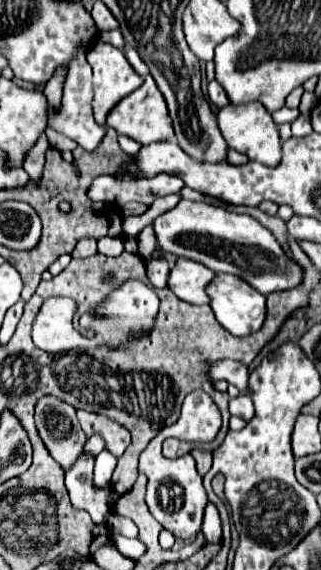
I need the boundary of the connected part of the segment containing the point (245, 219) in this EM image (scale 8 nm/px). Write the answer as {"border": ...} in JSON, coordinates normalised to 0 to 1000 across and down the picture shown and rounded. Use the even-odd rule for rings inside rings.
{"border":[[[564,353],[477,388],[477,405],[502,440],[601,454],[664,475],[738,482],[819,518],[938,500],[938,468],[900,454],[857,416],[776,377],[738,377],[676,360]]]}

